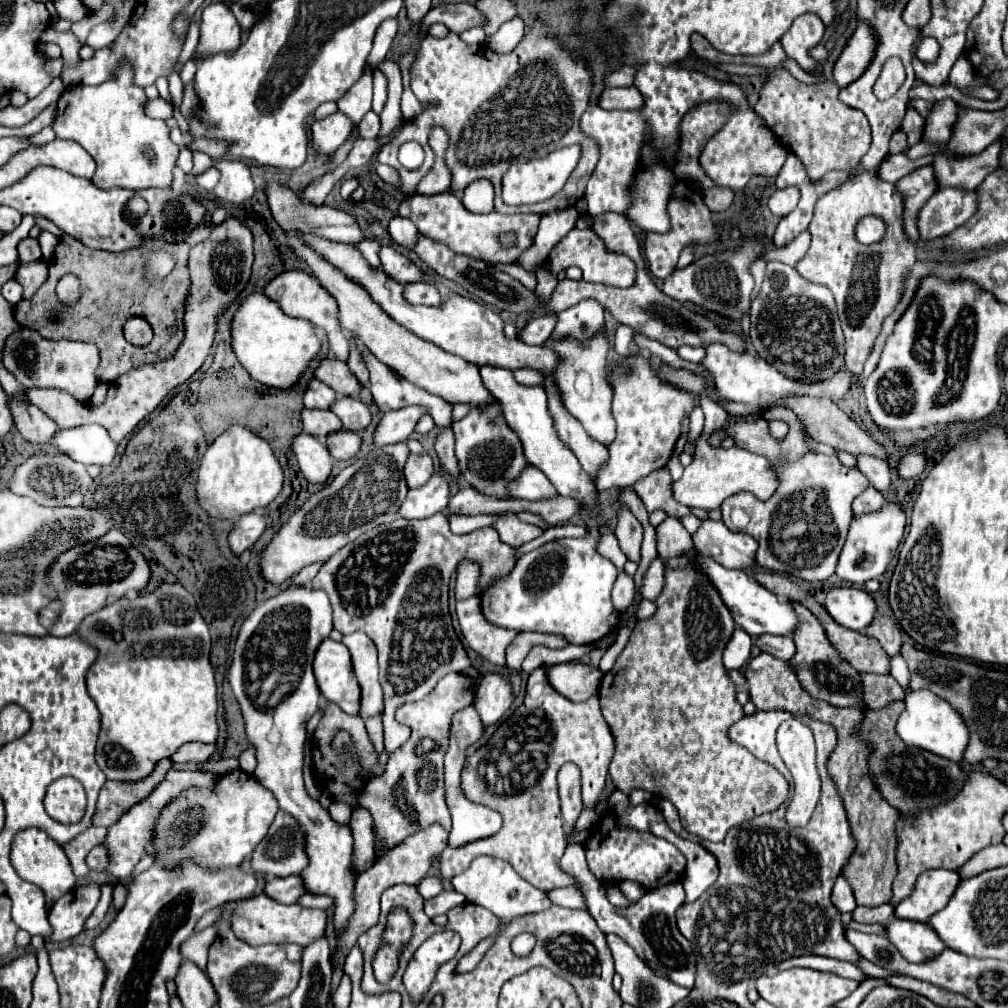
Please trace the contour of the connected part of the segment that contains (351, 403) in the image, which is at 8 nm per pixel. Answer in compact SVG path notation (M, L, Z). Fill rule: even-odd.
M354 397L336 399L332 403L330 411L334 411L340 417L344 429L350 429L350 431L364 429L370 423L370 417L372 417L368 407L360 399L354 399Z

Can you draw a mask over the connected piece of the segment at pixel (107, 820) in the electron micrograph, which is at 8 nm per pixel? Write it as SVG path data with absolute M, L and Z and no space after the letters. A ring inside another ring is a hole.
M162 759L156 763L154 771L148 777L144 777L144 781L106 781L98 795L92 825L94 827L114 825L128 807L142 801L154 789L154 785L162 781L168 769L172 769L172 761Z

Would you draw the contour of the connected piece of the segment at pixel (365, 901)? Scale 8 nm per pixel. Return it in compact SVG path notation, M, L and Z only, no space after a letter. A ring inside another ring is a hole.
M432 825L428 829L422 829L420 833L414 833L412 837L406 837L404 839L404 845L398 845L396 849L390 849L382 859L378 859L372 869L364 871L358 875L356 879L356 895L354 895L354 901L356 901L356 911L350 919L350 925L342 937L342 947L340 951L336 953L336 961L338 961L338 969L334 969L332 973L332 991L338 987L340 983L340 977L344 975L340 971L340 965L344 963L348 951L356 945L356 939L360 937L360 933L364 933L366 929L370 929L372 925L378 923L378 917L380 917L380 895L392 887L392 885L398 885L398 883L408 883L408 885L416 885L424 875L426 871L430 869L432 861L438 859L440 851L446 847L448 843L448 831L442 827L442 825Z

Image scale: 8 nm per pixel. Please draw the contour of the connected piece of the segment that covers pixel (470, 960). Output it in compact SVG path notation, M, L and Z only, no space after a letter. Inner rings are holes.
M484 939L480 945L476 945L476 949L472 951L472 953L468 953L466 957L462 957L462 961L458 963L458 967L456 967L456 971L472 971L474 967L476 967L476 963L484 957L484 953L486 953L486 949L490 947L490 941L488 939Z

